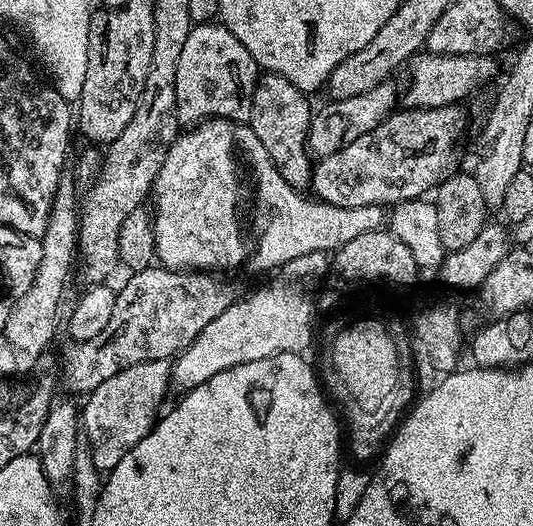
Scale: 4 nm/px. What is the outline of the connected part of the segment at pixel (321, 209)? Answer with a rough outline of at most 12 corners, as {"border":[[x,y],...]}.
{"border":[[247,124],[231,133],[253,173],[257,251],[288,267],[388,225],[379,205],[305,198]]}

